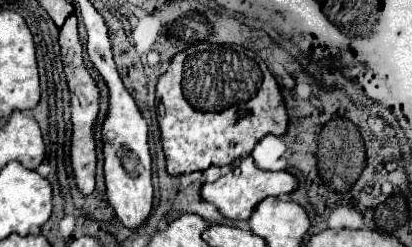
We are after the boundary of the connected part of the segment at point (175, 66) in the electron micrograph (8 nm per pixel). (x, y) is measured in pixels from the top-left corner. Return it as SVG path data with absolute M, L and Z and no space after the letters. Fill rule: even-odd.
M198 43L180 53L170 61L166 73L160 75L156 85L156 107L158 107L158 127L160 143L166 157L166 171L170 175L184 175L192 171L204 171L210 165L232 165L252 151L252 145L266 135L284 135L288 129L288 115L284 99L280 95L274 75L268 71L266 63L258 59L252 51L240 45L212 45Z

